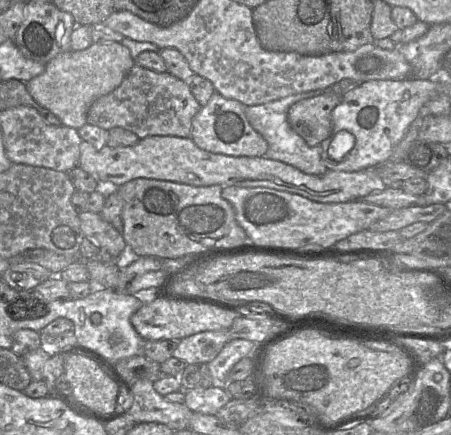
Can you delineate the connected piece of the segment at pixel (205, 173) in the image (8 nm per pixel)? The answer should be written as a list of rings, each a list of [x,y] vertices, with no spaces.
[[[147,136],[135,145],[96,149],[82,140],[79,165],[92,175],[104,189],[117,189],[137,178],[148,178],[183,183],[192,186],[267,187],[301,195],[319,203],[340,203],[361,200],[373,192],[381,192],[387,186],[376,173],[376,168],[356,172],[327,170],[322,175],[311,175],[284,162],[265,156],[229,156],[205,151],[190,137]]]

